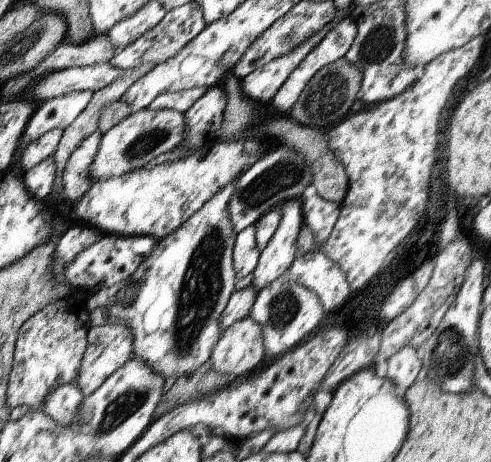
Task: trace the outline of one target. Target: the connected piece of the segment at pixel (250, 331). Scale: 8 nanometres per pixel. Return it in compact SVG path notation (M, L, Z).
M248 316L221 332L210 360L214 370L232 376L245 376L247 371L266 356L263 326Z

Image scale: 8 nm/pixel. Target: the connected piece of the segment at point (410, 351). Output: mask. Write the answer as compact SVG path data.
M406 345L388 357L387 377L396 385L400 397L423 374L423 360L420 355L420 348Z

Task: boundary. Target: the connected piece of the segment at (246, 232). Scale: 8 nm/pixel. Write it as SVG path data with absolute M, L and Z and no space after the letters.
M254 225L248 226L237 234L233 248L233 267L238 279L253 272L258 264L261 252L257 247L255 234L256 227Z

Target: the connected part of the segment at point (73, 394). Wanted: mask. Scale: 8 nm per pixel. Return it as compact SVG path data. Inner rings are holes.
M74 382L56 385L53 391L48 392L47 399L44 399L43 412L58 424L69 425L74 420L83 396Z

